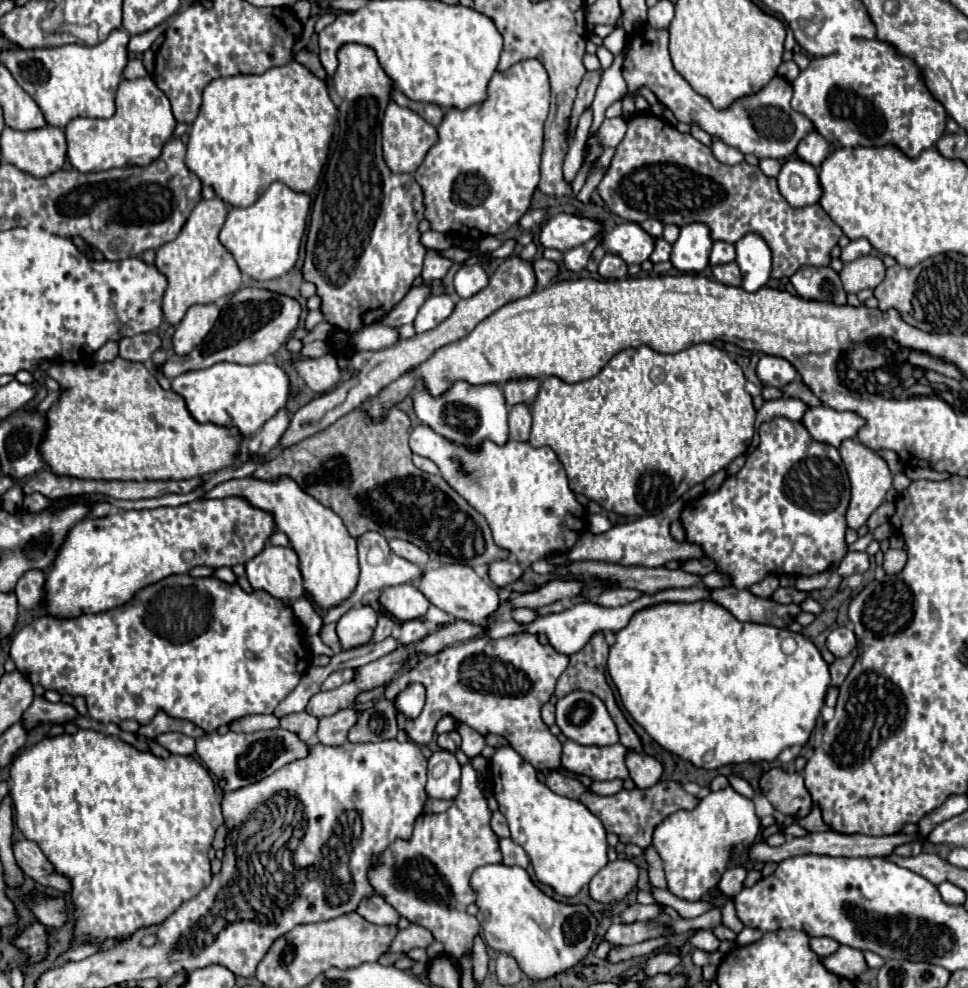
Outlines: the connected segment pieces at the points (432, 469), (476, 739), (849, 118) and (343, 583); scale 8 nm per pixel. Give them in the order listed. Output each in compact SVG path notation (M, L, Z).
M413 455L413 463L415 463L415 467L419 467L421 471L425 471L425 473L439 473L439 467L431 461L431 459L427 459L427 457L419 457L419 455Z
M459 725L457 727L457 733L461 735L461 739L463 739L463 743L461 743L461 751L469 757L469 759L473 759L475 755L479 755L479 751L485 747L485 737L483 735L479 735L477 731L473 731L469 725Z
M879 39L857 41L857 51L835 53L827 57L813 57L809 67L799 73L791 83L793 99L791 107L803 113L815 125L815 131L823 135L835 149L839 147L885 147L895 145L903 155L915 159L921 151L931 149L945 133L947 113L943 105L931 95L921 75L921 69L913 59L901 55L893 45Z
M253 477L233 479L213 487L201 499L225 499L225 497L247 499L253 507L267 511L275 519L275 527L287 535L289 545L295 549L299 557L303 585L315 607L329 611L353 595L359 581L355 539L347 533L339 515L323 507L311 495L307 495L293 479L289 477L281 477L277 481L257 481Z

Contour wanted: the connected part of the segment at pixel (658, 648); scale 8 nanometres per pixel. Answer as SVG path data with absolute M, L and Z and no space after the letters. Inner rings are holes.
M695 601L695 603L659 603L647 609L637 611L631 621L627 623L625 629L615 633L617 641L611 647L607 659L607 672L611 675L622 705L629 711L629 715L667 751L679 755L685 761L691 761L695 767L703 769L719 769L723 765L735 765L735 763L757 763L757 761L773 761L779 757L783 749L789 747L803 747L813 729L815 721L821 713L821 707L825 703L827 689L831 685L831 675L829 675L829 665L821 657L819 649L815 643L801 635L801 633L791 633L787 629L779 629L773 625L757 625L757 623L741 623L737 621L727 609L721 605L715 605L713 601Z

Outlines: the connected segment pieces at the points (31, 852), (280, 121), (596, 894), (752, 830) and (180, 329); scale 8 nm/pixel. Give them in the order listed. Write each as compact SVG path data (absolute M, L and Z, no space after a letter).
M27 839L13 841L13 855L25 875L33 877L37 883L45 887L51 887L61 893L69 893L69 879L53 871L51 863L45 859L41 849L33 841Z
M297 61L273 67L263 75L221 77L211 81L203 91L201 111L191 123L185 163L203 185L211 185L215 195L233 207L249 207L275 181L293 191L309 193L318 183L327 161L335 119L337 107L329 99L325 81L317 79Z
M629 859L609 861L589 883L591 897L603 905L619 903L637 887L637 865Z
M727 787L721 791L711 791L707 797L703 797L693 811L675 811L659 827L653 831L653 847L657 849L663 865L665 865L665 879L667 879L667 891L677 895L685 901L699 901L705 893L715 889L721 881L721 875L727 871L727 867L733 863L733 857L743 853L757 837L759 833L759 817L755 815L753 801L739 795L735 789Z
M215 303L209 305L193 305L187 313L185 319L177 325L175 335L171 339L173 351L177 355L189 355L211 331L213 323L219 317L219 307Z

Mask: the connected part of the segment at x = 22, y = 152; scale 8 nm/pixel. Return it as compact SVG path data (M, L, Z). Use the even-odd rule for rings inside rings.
M47 125L43 129L33 129L33 131L15 131L5 127L1 135L1 153L5 163L11 163L19 171L43 179L63 167L67 159L67 141L65 141L65 133L53 125Z

